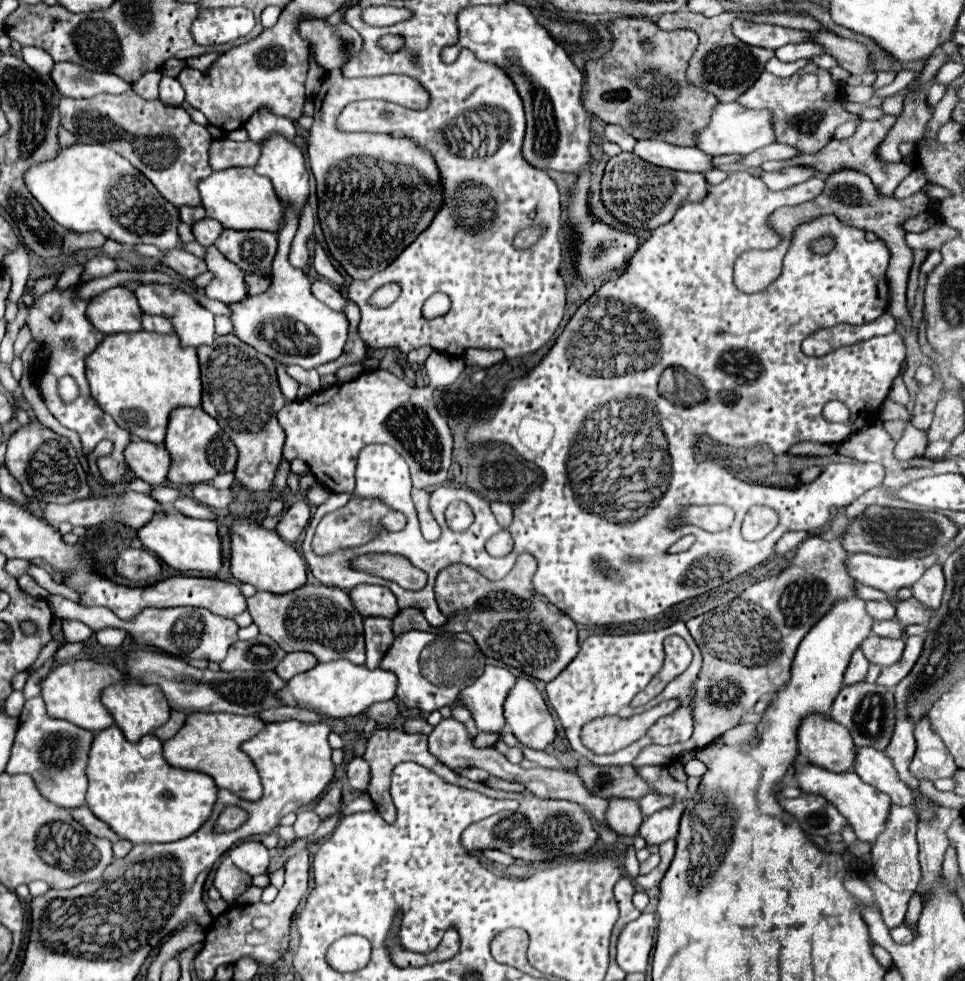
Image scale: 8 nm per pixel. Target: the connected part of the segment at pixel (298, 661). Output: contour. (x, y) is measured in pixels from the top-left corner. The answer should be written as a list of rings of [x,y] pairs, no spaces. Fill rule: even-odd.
[[[292,652],[276,666],[276,674],[282,676],[284,680],[290,680],[296,674],[302,674],[302,672],[314,668],[316,664],[318,664],[318,660],[316,660],[314,654],[310,654],[310,652]]]

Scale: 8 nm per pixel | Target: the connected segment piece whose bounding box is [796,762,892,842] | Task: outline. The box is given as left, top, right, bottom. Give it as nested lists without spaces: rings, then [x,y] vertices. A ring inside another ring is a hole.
[[[796,764],[796,782],[800,786],[802,792],[806,794],[820,794],[826,800],[830,800],[838,812],[842,812],[842,816],[846,816],[846,820],[850,822],[850,826],[854,828],[858,840],[864,842],[876,842],[876,836],[882,832],[882,828],[886,826],[886,818],[888,818],[888,810],[890,810],[890,796],[878,792],[876,788],[872,788],[870,784],[864,784],[856,772],[848,770],[848,772],[828,772],[816,764]]]

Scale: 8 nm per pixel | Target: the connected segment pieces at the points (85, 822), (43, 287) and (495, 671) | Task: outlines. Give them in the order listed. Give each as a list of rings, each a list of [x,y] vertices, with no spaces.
[[[82,806],[82,808],[74,808],[74,810],[70,810],[70,814],[74,816],[74,820],[76,822],[80,822],[90,834],[94,834],[94,836],[100,836],[100,838],[106,838],[106,840],[110,840],[110,842],[116,842],[118,840],[118,836],[102,822],[102,820],[98,820],[92,812],[90,812],[90,808],[88,806]]]
[[[52,274],[52,276],[46,276],[46,278],[40,278],[40,280],[36,280],[36,284],[34,284],[34,288],[32,288],[34,296],[38,298],[40,294],[44,294],[44,292],[50,292],[50,290],[54,288],[54,284],[56,284],[56,276],[58,276],[58,274]]]
[[[486,664],[484,674],[460,692],[460,700],[472,712],[478,730],[500,732],[506,724],[502,704],[516,676],[508,668]]]

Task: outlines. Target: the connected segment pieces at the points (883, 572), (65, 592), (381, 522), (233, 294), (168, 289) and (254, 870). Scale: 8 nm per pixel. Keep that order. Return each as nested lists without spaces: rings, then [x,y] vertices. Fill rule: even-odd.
[[[850,554],[846,558],[846,572],[864,586],[872,586],[886,594],[896,594],[902,586],[912,586],[926,572],[926,568],[930,568],[930,564],[936,564],[938,560],[938,554],[930,554],[920,560]]]
[[[30,564],[28,574],[30,574],[30,576],[32,576],[32,578],[42,586],[42,588],[46,588],[46,590],[52,592],[52,594],[60,595],[79,603],[80,598],[78,593],[74,592],[72,589],[66,588],[66,586],[62,586],[62,584],[58,584],[58,582],[54,582],[54,580],[52,580],[52,576],[50,576],[44,568],[40,568],[40,566],[36,566],[36,564]]]
[[[364,498],[364,500],[352,500],[348,506],[344,506],[342,510],[338,512],[332,512],[328,514],[326,518],[320,520],[318,528],[316,528],[316,534],[314,534],[314,552],[316,554],[328,554],[328,552],[334,552],[338,548],[346,548],[346,546],[360,546],[360,544],[366,544],[370,542],[374,536],[378,536],[378,532],[384,530],[390,530],[390,532],[396,532],[396,530],[402,530],[406,524],[406,518],[404,514],[400,512],[394,512],[390,508],[386,508],[382,502],[378,500],[372,500],[372,498]],[[342,520],[342,522],[338,522]]]
[[[216,246],[206,248],[204,260],[208,264],[208,270],[214,272],[214,280],[204,288],[208,298],[220,300],[224,304],[238,304],[238,300],[246,298],[244,272],[236,264],[222,256]]]
[[[140,282],[138,288],[134,290],[138,304],[142,308],[142,312],[148,314],[158,314],[164,316],[172,322],[174,332],[180,338],[180,346],[188,348],[188,346],[202,346],[202,344],[212,344],[214,342],[214,316],[210,310],[206,310],[194,296],[190,296],[188,292],[184,292],[180,286],[174,284],[150,284],[150,282]]]
[[[248,840],[248,842],[240,842],[238,846],[234,846],[228,852],[230,860],[246,874],[256,876],[256,874],[266,874],[268,870],[268,862],[270,862],[270,854],[264,848],[262,842],[256,840]]]

